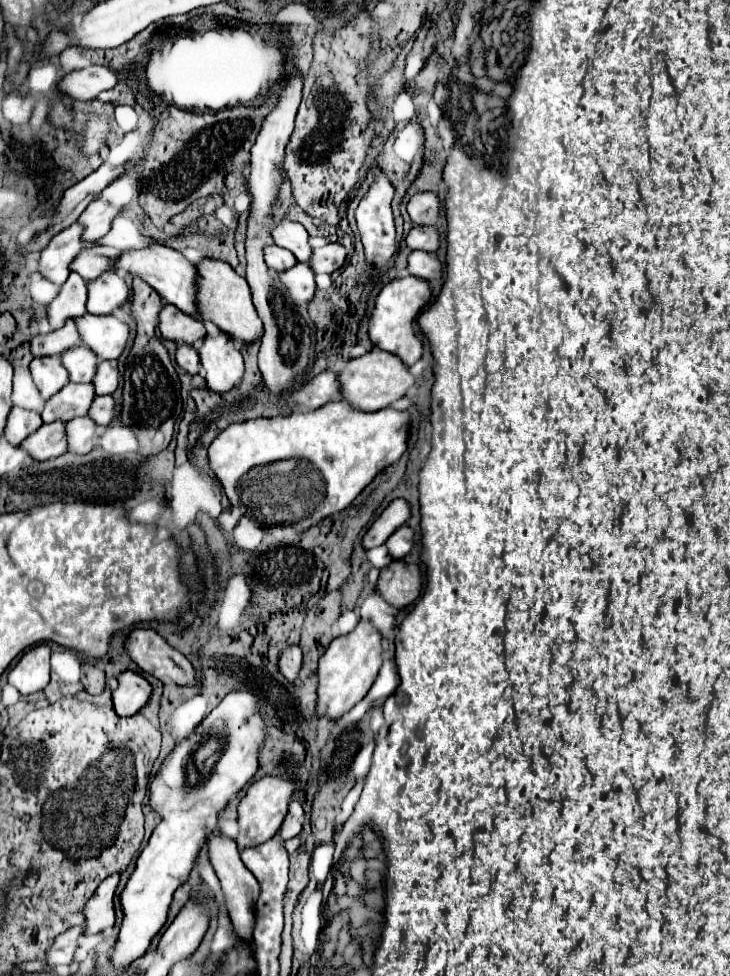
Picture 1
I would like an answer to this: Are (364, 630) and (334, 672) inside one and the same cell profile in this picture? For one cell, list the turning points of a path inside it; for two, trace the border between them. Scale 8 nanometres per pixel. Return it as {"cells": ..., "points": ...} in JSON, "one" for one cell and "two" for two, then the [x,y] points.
{"cells":"one","points":[[356,658]]}

